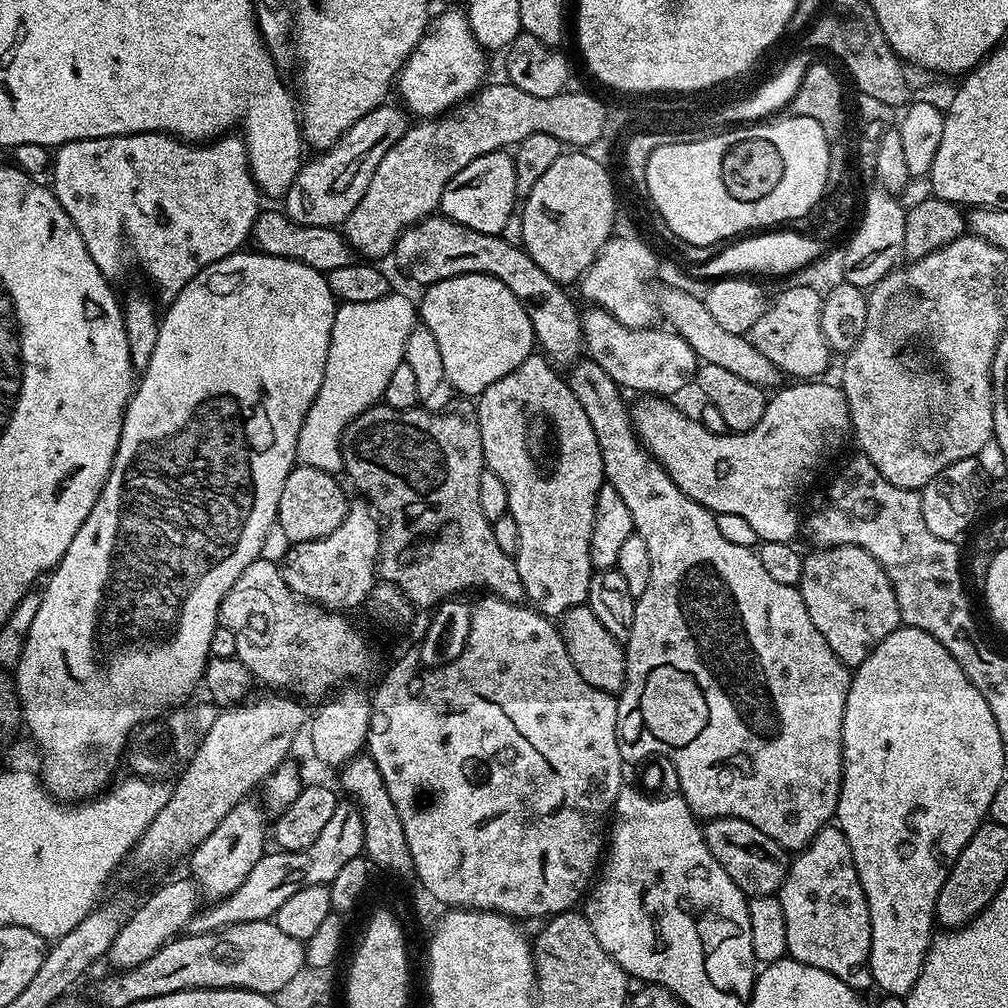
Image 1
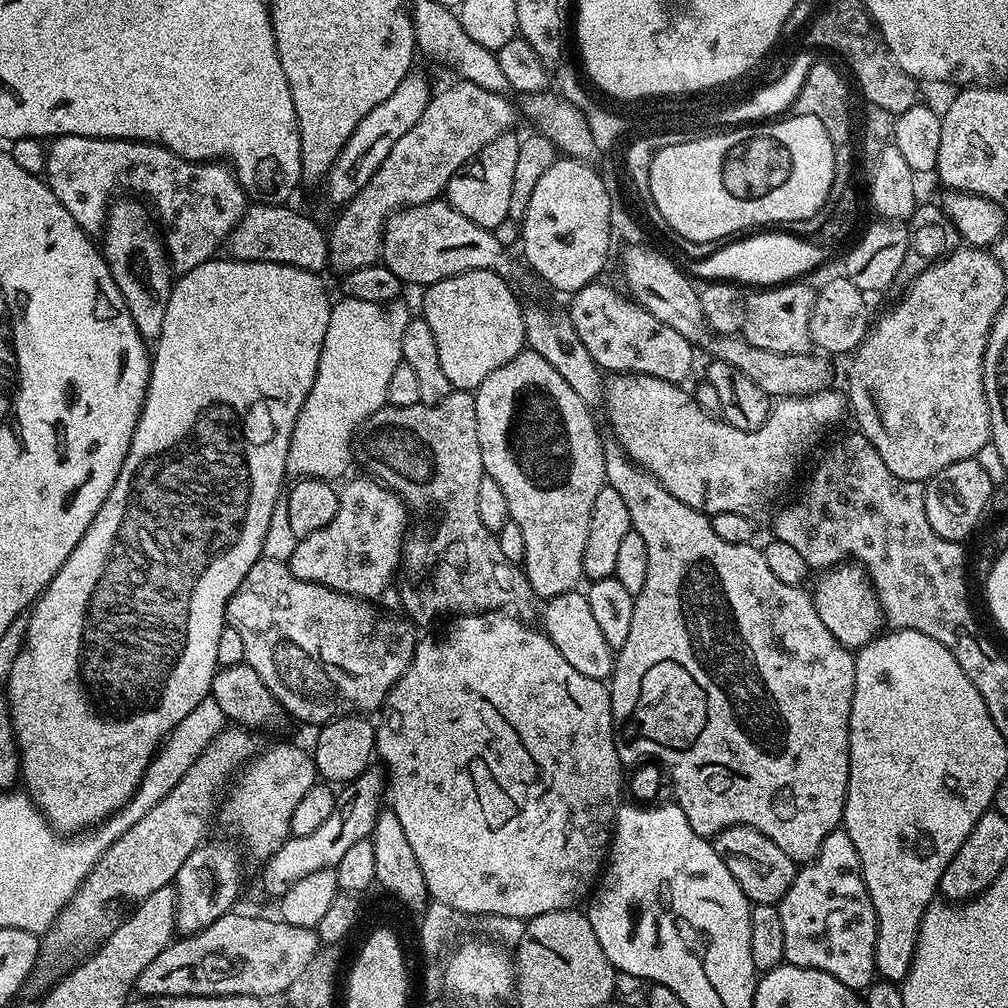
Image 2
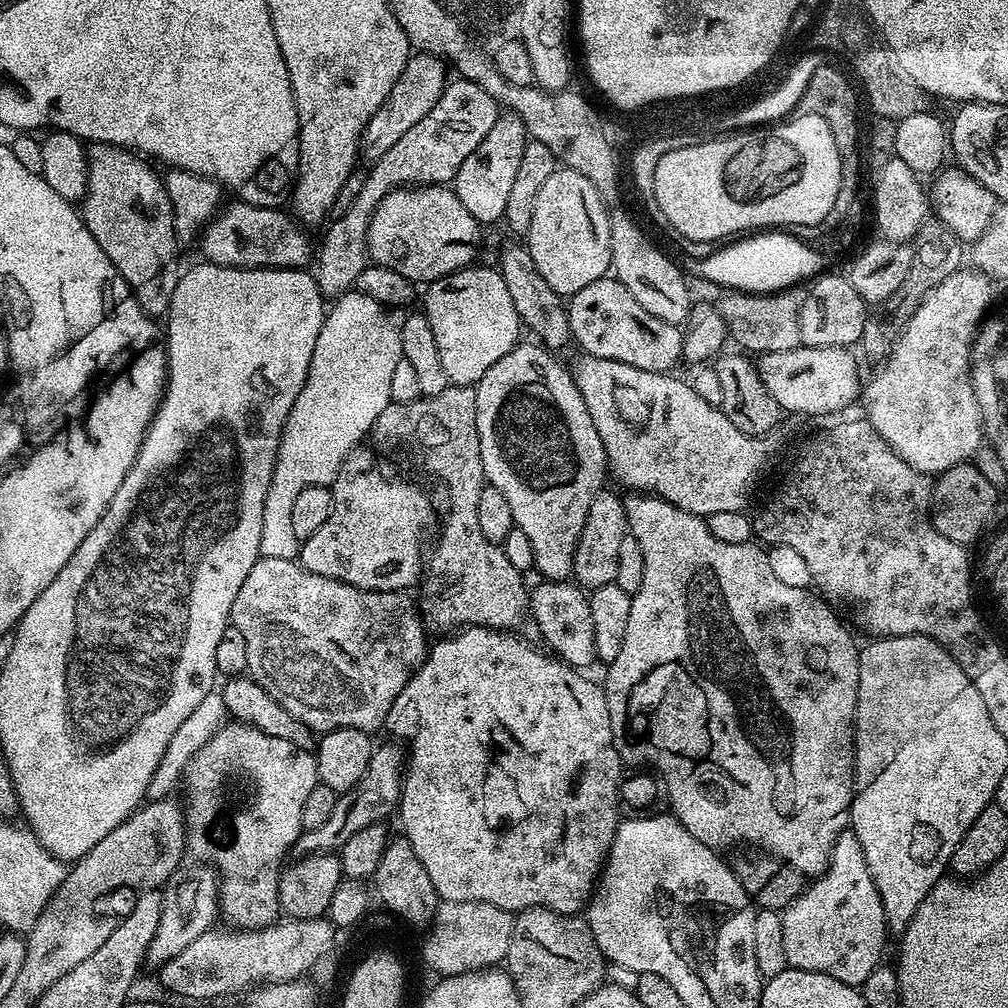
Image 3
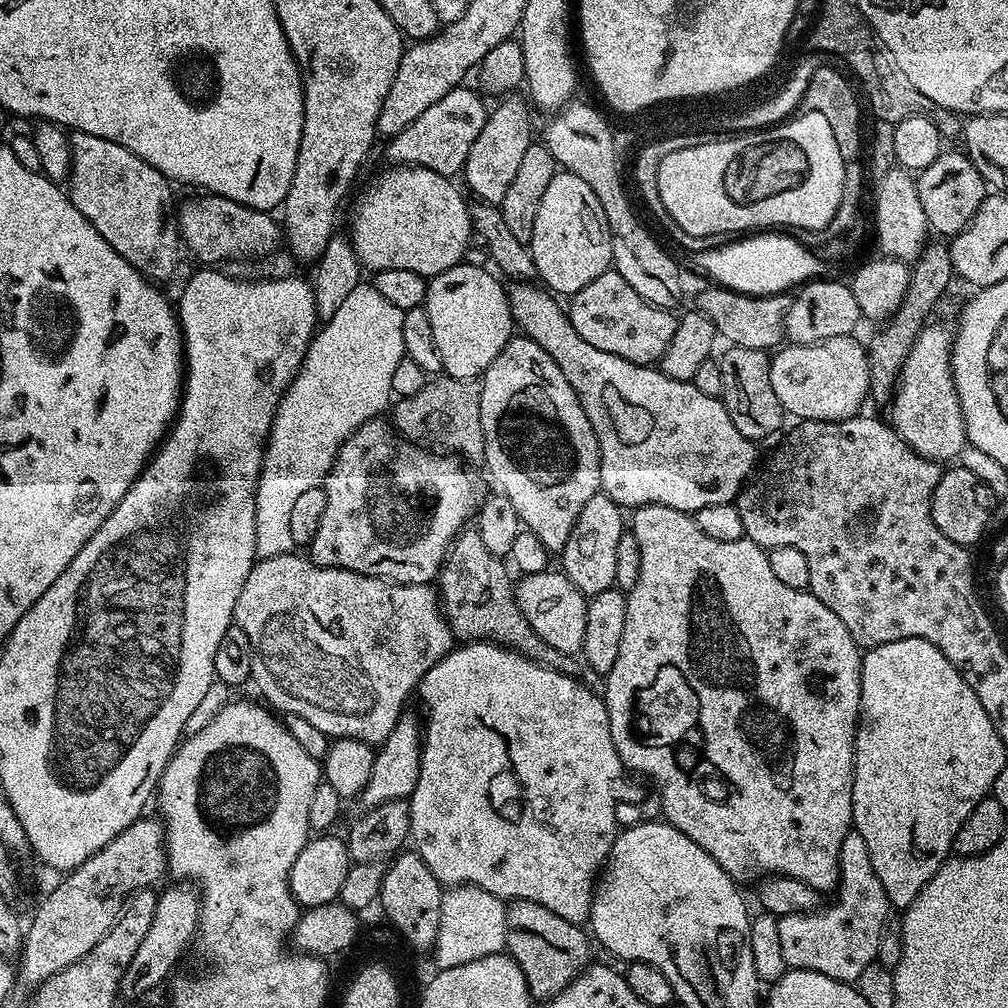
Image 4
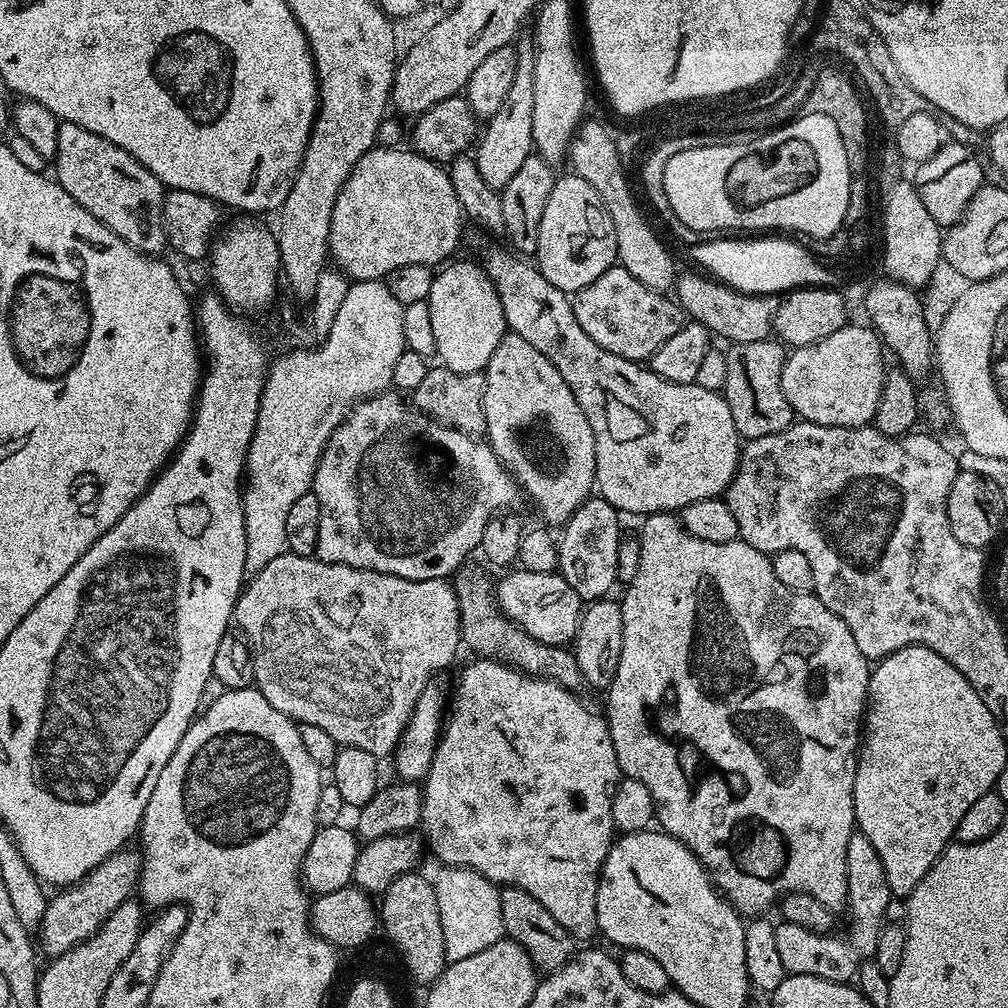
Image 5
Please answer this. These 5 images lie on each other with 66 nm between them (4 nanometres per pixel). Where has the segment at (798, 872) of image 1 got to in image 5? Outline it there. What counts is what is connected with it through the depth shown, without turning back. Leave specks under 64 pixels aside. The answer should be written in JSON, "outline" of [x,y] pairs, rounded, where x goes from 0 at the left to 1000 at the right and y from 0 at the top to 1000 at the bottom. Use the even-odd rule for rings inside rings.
{"outline":[[[848,824],[839,835],[839,859],[841,860],[841,896],[839,905],[845,908],[845,924],[838,929],[830,927],[818,927],[800,923],[797,919],[788,919],[777,915],[770,917],[770,930],[772,931],[772,947],[776,949],[776,958],[779,965],[788,968],[807,968],[808,970],[819,970],[819,974],[831,974],[840,976],[850,971],[853,957],[864,952],[870,947],[869,939],[873,937],[873,924],[877,921],[877,908],[881,905],[881,896],[887,893],[883,879],[879,875],[879,863],[875,863],[875,851],[871,851],[871,843],[867,843],[863,831],[859,827]]]}

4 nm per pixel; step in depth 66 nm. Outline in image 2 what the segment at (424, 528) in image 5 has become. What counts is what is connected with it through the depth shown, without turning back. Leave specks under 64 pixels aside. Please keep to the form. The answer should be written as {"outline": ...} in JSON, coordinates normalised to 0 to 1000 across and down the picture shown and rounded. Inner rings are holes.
{"outline":[[[364,475],[349,476],[342,484],[338,483],[337,501],[331,514],[327,514],[319,526],[312,526],[312,530],[295,535],[292,550],[284,557],[292,573],[354,593],[374,593],[384,585],[388,575],[390,578],[398,563],[397,552],[399,556],[403,544],[401,523],[407,509],[392,488],[372,475]]]}

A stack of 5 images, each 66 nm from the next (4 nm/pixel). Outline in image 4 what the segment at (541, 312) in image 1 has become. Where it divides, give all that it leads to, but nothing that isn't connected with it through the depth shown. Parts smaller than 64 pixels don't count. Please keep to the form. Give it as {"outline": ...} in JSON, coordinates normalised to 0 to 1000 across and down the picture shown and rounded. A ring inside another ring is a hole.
{"outline":[[[413,163],[383,167],[362,185],[349,206],[347,239],[357,262],[369,266],[370,271],[411,268],[411,272],[428,276],[457,261],[464,241],[470,238],[461,191],[456,191],[443,174],[429,168]]]}

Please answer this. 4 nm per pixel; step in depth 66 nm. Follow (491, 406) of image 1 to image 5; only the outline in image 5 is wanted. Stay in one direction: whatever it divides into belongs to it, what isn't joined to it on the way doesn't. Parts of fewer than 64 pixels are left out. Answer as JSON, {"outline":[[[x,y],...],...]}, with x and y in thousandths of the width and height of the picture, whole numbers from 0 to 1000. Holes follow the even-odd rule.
{"outline":[[[501,328],[494,347],[480,369],[482,391],[480,429],[482,438],[499,458],[521,493],[528,495],[541,521],[563,520],[580,496],[588,491],[591,478],[589,427],[577,411],[577,403],[565,391],[565,383],[550,367],[542,351],[534,351],[522,335]]]}

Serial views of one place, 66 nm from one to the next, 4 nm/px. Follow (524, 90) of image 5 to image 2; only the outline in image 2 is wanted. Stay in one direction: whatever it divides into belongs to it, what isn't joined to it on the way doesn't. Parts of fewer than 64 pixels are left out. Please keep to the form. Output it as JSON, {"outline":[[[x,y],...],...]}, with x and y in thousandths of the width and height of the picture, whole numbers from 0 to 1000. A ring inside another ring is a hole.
{"outline":[[[507,130],[499,131],[490,141],[478,145],[470,157],[460,162],[455,174],[446,177],[442,188],[442,197],[454,208],[454,212],[462,212],[466,220],[474,220],[474,224],[485,228],[495,227],[499,218],[505,217],[506,188],[510,181],[510,164],[514,157],[514,145],[517,136],[508,135]]]}

